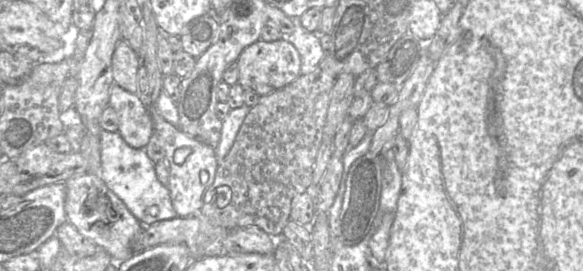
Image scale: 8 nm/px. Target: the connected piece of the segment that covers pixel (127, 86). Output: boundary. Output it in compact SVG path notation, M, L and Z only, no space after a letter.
M121 39L112 55L114 83L130 93L137 93L137 71L141 64L138 52Z

